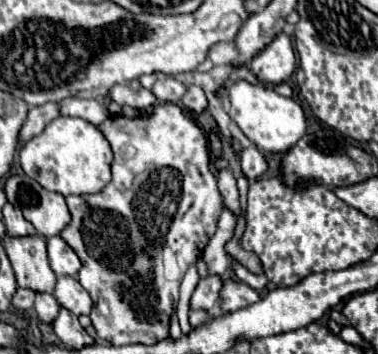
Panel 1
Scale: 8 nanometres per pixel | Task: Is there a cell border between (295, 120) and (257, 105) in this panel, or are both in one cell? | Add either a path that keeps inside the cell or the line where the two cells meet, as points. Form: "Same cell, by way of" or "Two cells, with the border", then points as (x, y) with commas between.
Same cell, by way of (261, 109)

